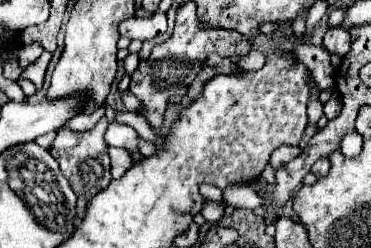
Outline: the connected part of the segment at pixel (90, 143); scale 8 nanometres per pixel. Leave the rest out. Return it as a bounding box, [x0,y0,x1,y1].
[49,118,111,220]

